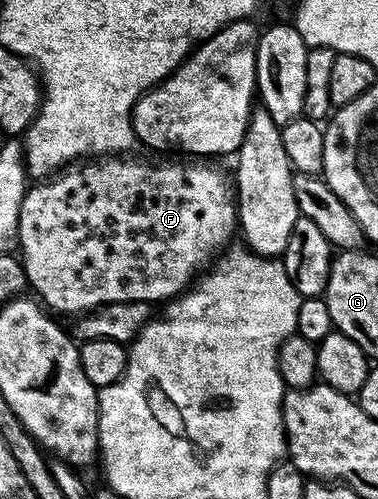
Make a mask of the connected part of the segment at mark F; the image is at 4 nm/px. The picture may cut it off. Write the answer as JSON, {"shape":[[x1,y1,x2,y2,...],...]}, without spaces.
{"shape":[[102,157,97,161,86,161,81,165,71,166,45,181,35,182,27,190,23,204,20,205,18,235,20,260,23,269,26,270,29,290,31,292,34,290,35,293,33,292,33,294,51,312,63,311,66,315,78,317,83,313,97,311,99,307,107,307,117,303,129,303,131,305,142,305,138,303,165,304,169,300,178,298,231,246,230,238,233,237,234,233,236,235,236,228,238,227,238,204,231,180,220,168,209,167,206,164,209,162,206,161,145,163,142,159,126,158,130,157]]}

